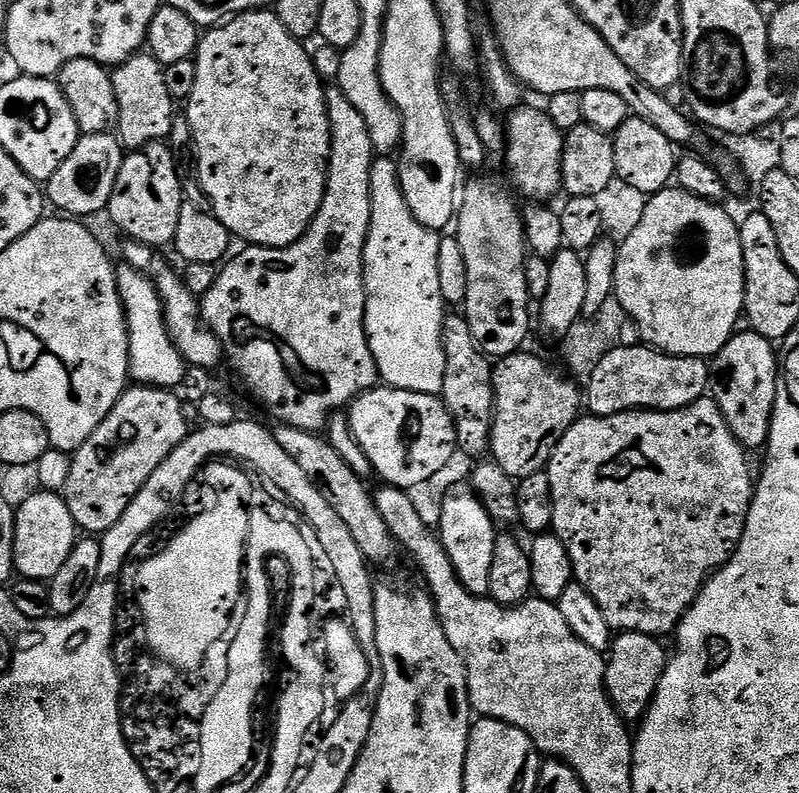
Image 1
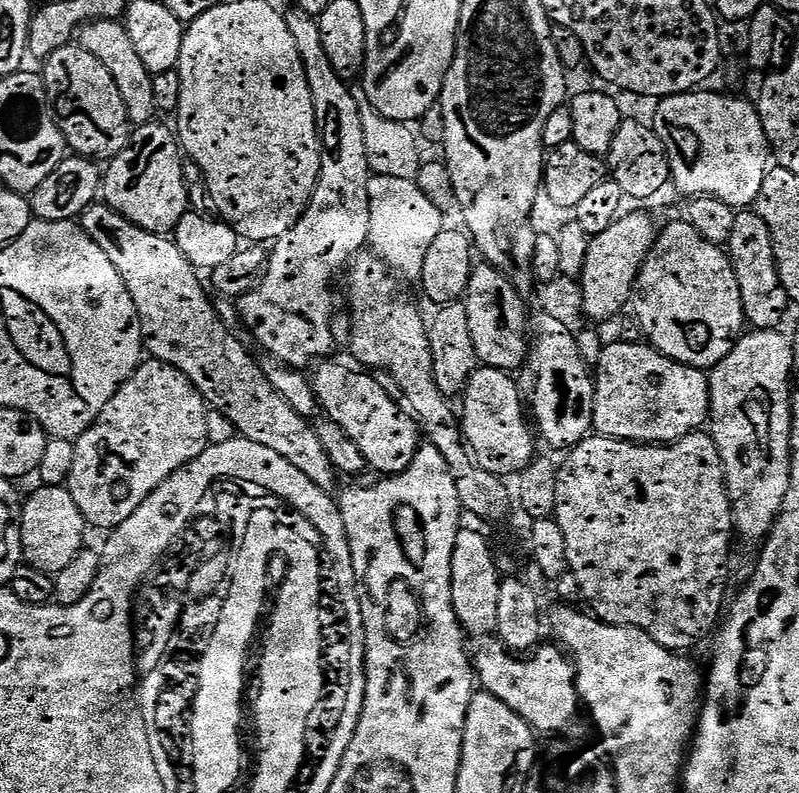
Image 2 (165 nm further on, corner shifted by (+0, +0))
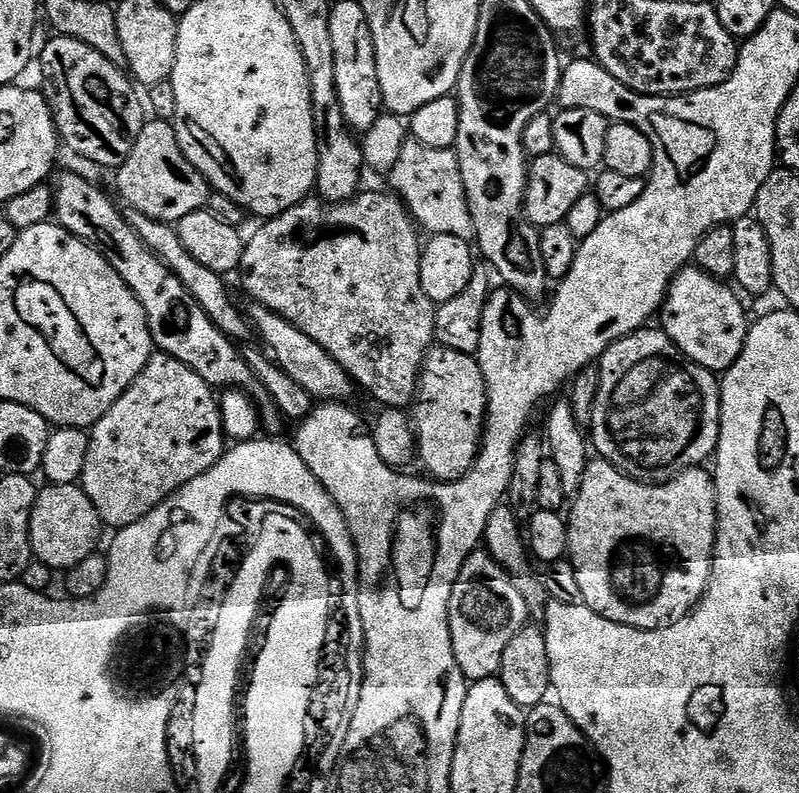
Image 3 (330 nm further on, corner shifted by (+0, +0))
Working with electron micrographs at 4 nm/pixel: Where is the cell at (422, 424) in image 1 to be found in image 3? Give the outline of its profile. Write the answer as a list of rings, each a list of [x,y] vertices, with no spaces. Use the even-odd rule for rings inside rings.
[[[255,302],[249,303],[249,305],[250,305],[249,308],[246,308],[246,315],[249,321],[251,321],[251,323],[254,325],[255,331],[256,331],[256,328],[258,331],[260,331],[261,338],[265,340],[265,342],[263,341],[263,343],[266,345],[267,351],[269,353],[274,354],[274,359],[276,363],[280,364],[282,368],[286,370],[286,374],[290,374],[290,378],[294,378],[294,382],[302,386],[304,390],[306,390],[315,399],[318,399],[318,400],[325,400],[328,402],[344,402],[352,398],[350,396],[353,390],[356,390],[352,378],[348,375],[347,372],[345,372],[342,366],[338,366],[338,362],[334,362],[334,358],[332,357],[332,355],[329,354],[329,352],[327,352],[326,350],[322,350],[322,346],[318,346],[314,342],[314,338],[310,338],[310,334],[302,334],[302,330],[298,330],[298,326],[294,326],[288,320],[282,319],[281,316],[277,314],[277,312],[275,312],[274,310],[270,310],[266,306],[262,306],[261,304],[257,304]]]

